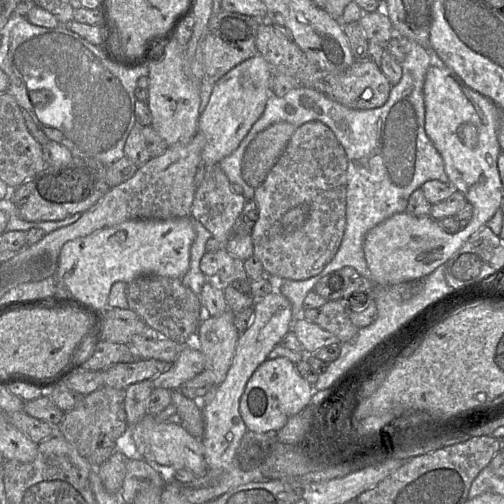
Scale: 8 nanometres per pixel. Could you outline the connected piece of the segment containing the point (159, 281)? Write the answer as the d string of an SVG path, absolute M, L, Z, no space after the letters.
M143 275L129 282L126 287L129 309L135 312L145 324L179 345L198 332L201 323L202 304L198 295L184 286L181 279L157 275Z

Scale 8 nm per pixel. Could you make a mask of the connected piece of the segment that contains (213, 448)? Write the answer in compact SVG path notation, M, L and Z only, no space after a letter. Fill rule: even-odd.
M273 290L263 298L255 298L253 307L253 322L251 326L239 336L232 365L225 380L214 388L211 393L208 392L203 397L209 398L209 402L203 405L205 432L201 442L204 448L204 457L211 472L223 472L234 459L241 440L248 431L240 414L240 401L246 389L246 385L256 369L268 359L268 354L272 349L281 343L283 337L291 330L293 324L291 303L279 290Z

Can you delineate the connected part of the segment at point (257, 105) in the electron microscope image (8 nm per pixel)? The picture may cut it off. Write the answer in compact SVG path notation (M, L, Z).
M259 54L232 68L215 82L209 102L198 119L198 132L206 139L201 164L212 166L230 155L239 146L253 124L261 117L270 91L272 67Z

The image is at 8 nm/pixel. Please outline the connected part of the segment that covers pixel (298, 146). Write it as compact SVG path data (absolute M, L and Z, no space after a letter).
M320 121L306 122L292 134L276 164L255 189L258 219L251 237L254 256L268 276L306 280L319 274L337 253L346 226L347 156L333 131Z

